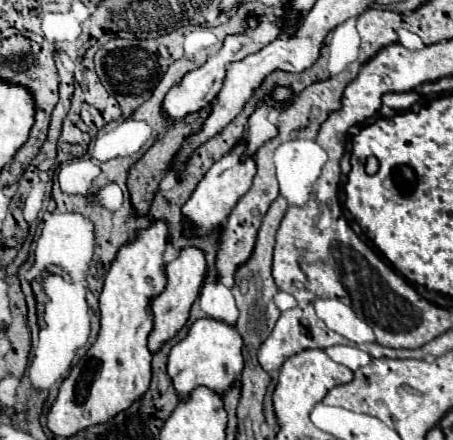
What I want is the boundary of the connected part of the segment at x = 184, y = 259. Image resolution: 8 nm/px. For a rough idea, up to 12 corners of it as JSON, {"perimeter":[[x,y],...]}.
{"perimeter":[[181,249],[167,287],[151,303],[151,351],[187,321],[205,271],[205,251]]}

